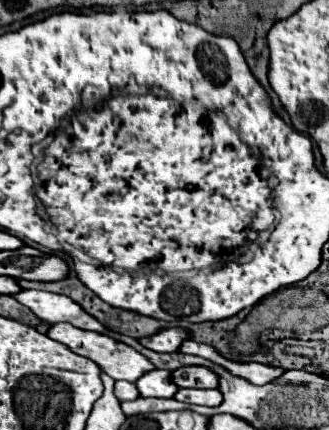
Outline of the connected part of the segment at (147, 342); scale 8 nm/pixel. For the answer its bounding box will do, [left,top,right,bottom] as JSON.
[141,329,189,353]

